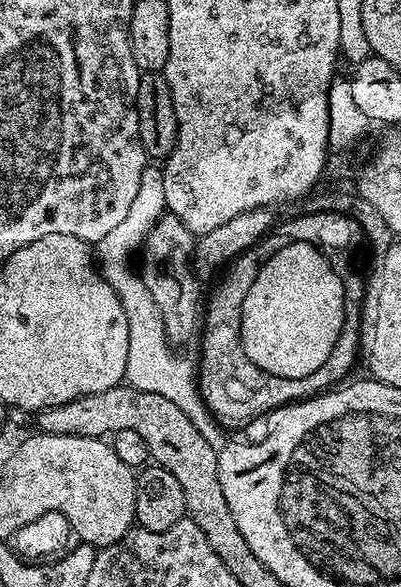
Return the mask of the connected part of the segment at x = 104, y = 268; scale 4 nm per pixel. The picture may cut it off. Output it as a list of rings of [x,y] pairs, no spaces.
[[[149,163],[145,165],[144,170],[142,171],[142,180],[138,182],[138,192],[134,195],[132,204],[128,210],[126,210],[126,216],[112,228],[107,235],[102,235],[102,239],[98,242],[95,242],[94,245],[94,257],[98,262],[98,272],[101,277],[106,279],[106,283],[110,283],[110,287],[114,287],[114,291],[118,295],[118,299],[122,303],[122,311],[126,311],[126,323],[128,324],[128,330],[130,331],[130,347],[128,348],[128,372],[126,377],[140,377],[140,385],[164,385],[164,397],[168,393],[180,393],[180,401],[184,401],[186,395],[198,395],[199,393],[186,393],[188,391],[188,363],[186,363],[185,358],[180,357],[168,357],[168,352],[173,352],[174,347],[166,339],[166,327],[162,323],[162,315],[158,315],[158,307],[154,303],[154,298],[151,297],[150,291],[146,291],[144,286],[144,281],[140,278],[139,272],[134,268],[134,261],[132,265],[132,256],[137,256],[138,250],[143,246],[146,235],[150,231],[150,227],[157,222],[157,219],[164,214],[166,211],[166,206],[164,200],[166,199],[166,183],[164,182],[164,171],[159,164]]]

